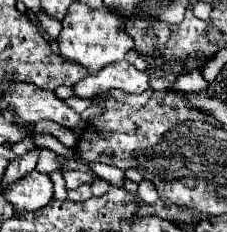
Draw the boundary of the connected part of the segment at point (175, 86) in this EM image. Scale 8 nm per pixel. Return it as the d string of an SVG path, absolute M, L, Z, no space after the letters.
M193 70L179 75L171 85L171 90L188 93L209 89L208 82L204 79L201 70Z

